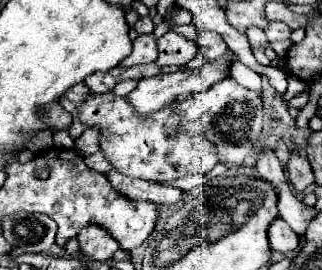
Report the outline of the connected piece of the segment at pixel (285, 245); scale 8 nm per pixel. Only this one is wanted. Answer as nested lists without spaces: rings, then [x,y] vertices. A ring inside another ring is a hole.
[[[276,218],[268,228],[268,240],[270,240],[272,250],[278,250],[278,252],[286,254],[286,252],[290,252],[298,246],[300,236],[296,236],[292,232],[292,228],[282,218]]]

